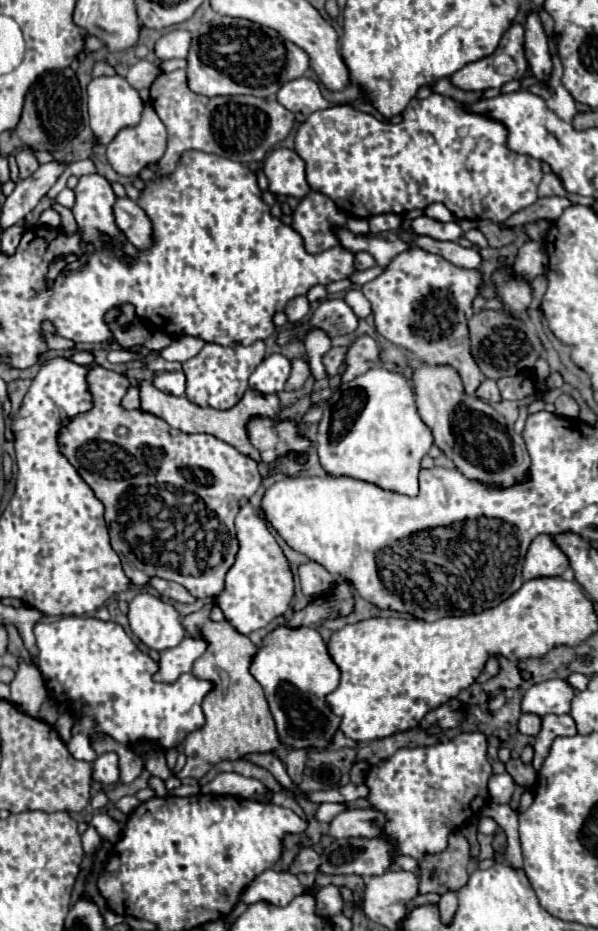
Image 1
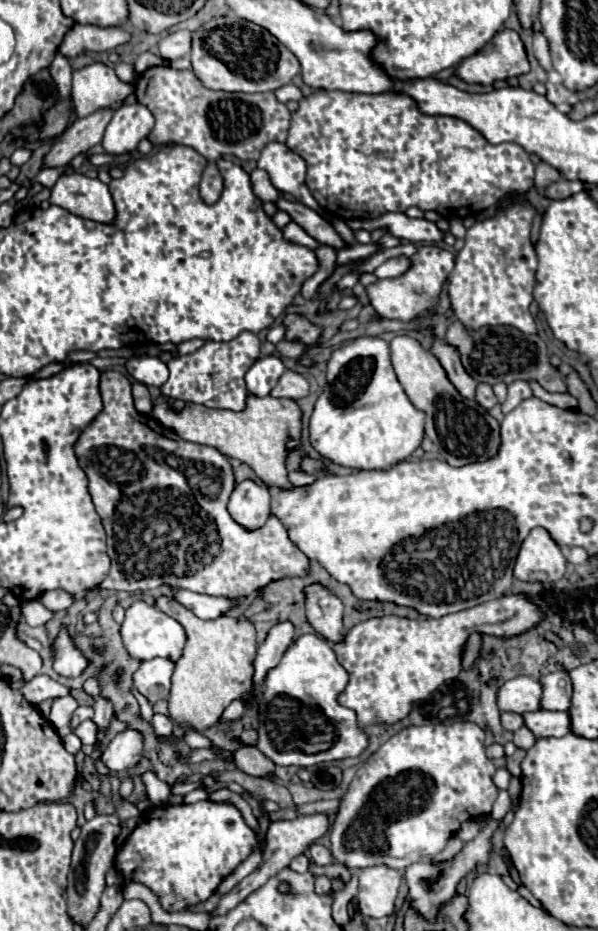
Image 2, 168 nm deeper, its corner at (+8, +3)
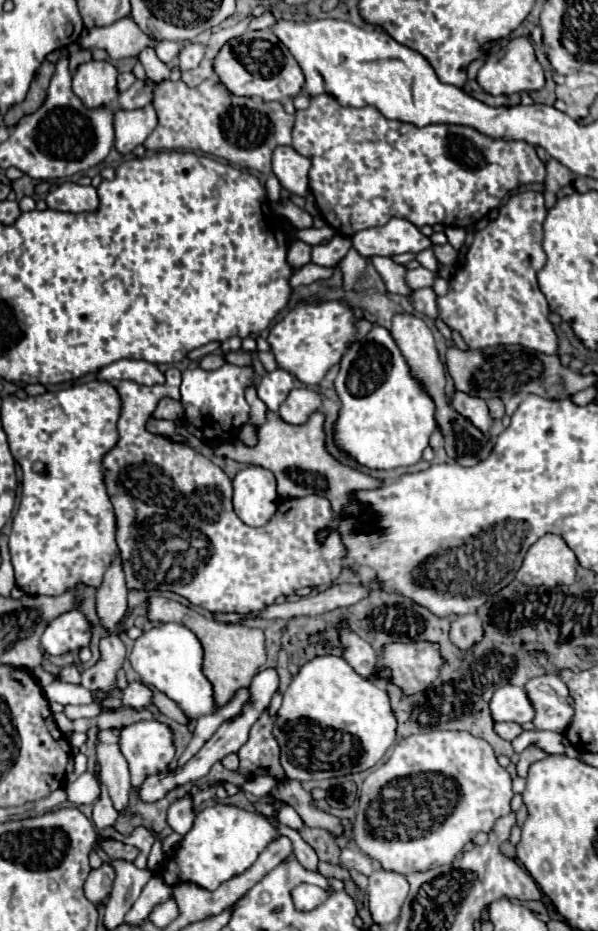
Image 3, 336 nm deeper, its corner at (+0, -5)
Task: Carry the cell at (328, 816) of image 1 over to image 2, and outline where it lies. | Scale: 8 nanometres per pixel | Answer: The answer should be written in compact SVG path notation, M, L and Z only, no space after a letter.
M196 802L178 806L158 806L128 836L116 854L116 868L126 880L142 882L158 898L164 910L180 912L192 904L208 900L222 878L226 878L256 844L254 830L244 822L232 804Z

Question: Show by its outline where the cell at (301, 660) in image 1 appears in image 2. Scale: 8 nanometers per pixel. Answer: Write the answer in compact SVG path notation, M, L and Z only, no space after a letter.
M300 636L282 656L280 664L268 672L258 714L258 750L276 766L310 768L320 762L360 756L370 740L358 726L354 710L338 704L338 694L348 684L348 672L338 662L332 646L316 636Z

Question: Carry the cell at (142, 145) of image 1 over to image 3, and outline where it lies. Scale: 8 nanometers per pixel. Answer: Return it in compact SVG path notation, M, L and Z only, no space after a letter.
M152 106L142 110L118 110L114 114L114 146L120 154L130 154L156 128L156 112Z

